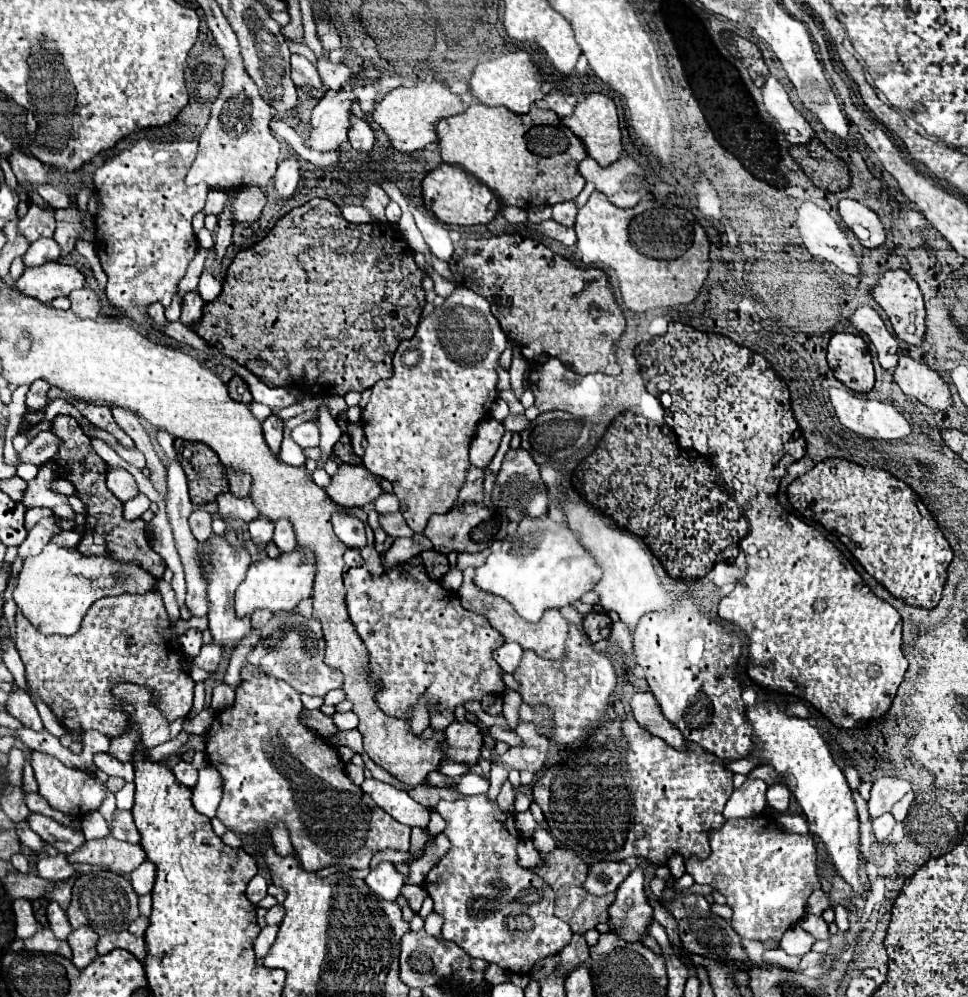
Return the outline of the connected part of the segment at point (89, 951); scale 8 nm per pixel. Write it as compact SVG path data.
M80 926L70 932L68 944L72 948L72 954L74 954L72 962L76 968L86 968L98 956L96 940L98 940L98 934L90 930L90 926Z

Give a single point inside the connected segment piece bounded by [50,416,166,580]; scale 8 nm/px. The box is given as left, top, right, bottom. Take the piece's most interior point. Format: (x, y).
(106, 532)

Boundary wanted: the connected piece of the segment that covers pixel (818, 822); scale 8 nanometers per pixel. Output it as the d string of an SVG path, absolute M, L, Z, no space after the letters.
M772 702L752 706L746 712L746 720L752 726L752 746L748 758L780 772L778 782L788 786L792 796L796 796L808 820L810 834L824 842L836 874L850 884L854 894L866 900L870 894L870 884L860 878L862 854L858 810L852 800L852 790L842 770L836 766L818 728L810 720L786 716L786 706Z

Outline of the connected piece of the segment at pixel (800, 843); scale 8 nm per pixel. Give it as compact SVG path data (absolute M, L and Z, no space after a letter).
M766 816L732 818L722 828L710 830L712 852L708 858L688 858L686 872L696 884L708 884L722 892L734 910L732 928L748 940L780 940L782 934L802 920L808 896L820 888L816 876L816 846L812 836L786 834Z

